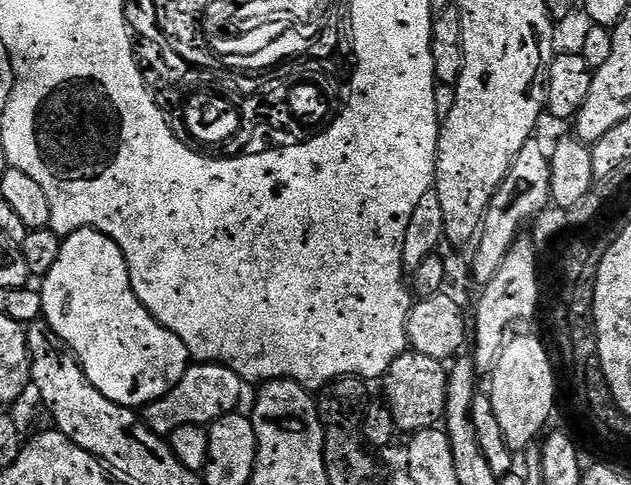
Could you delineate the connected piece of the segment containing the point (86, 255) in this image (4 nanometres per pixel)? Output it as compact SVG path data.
M79 229L63 238L58 263L54 263L54 267L50 267L48 274L42 278L42 285L42 317L47 328L67 346L88 376L88 382L106 395L106 399L119 405L143 407L165 397L182 379L190 364L186 343L157 323L137 299L130 283L126 259L114 239L102 235L97 229Z

